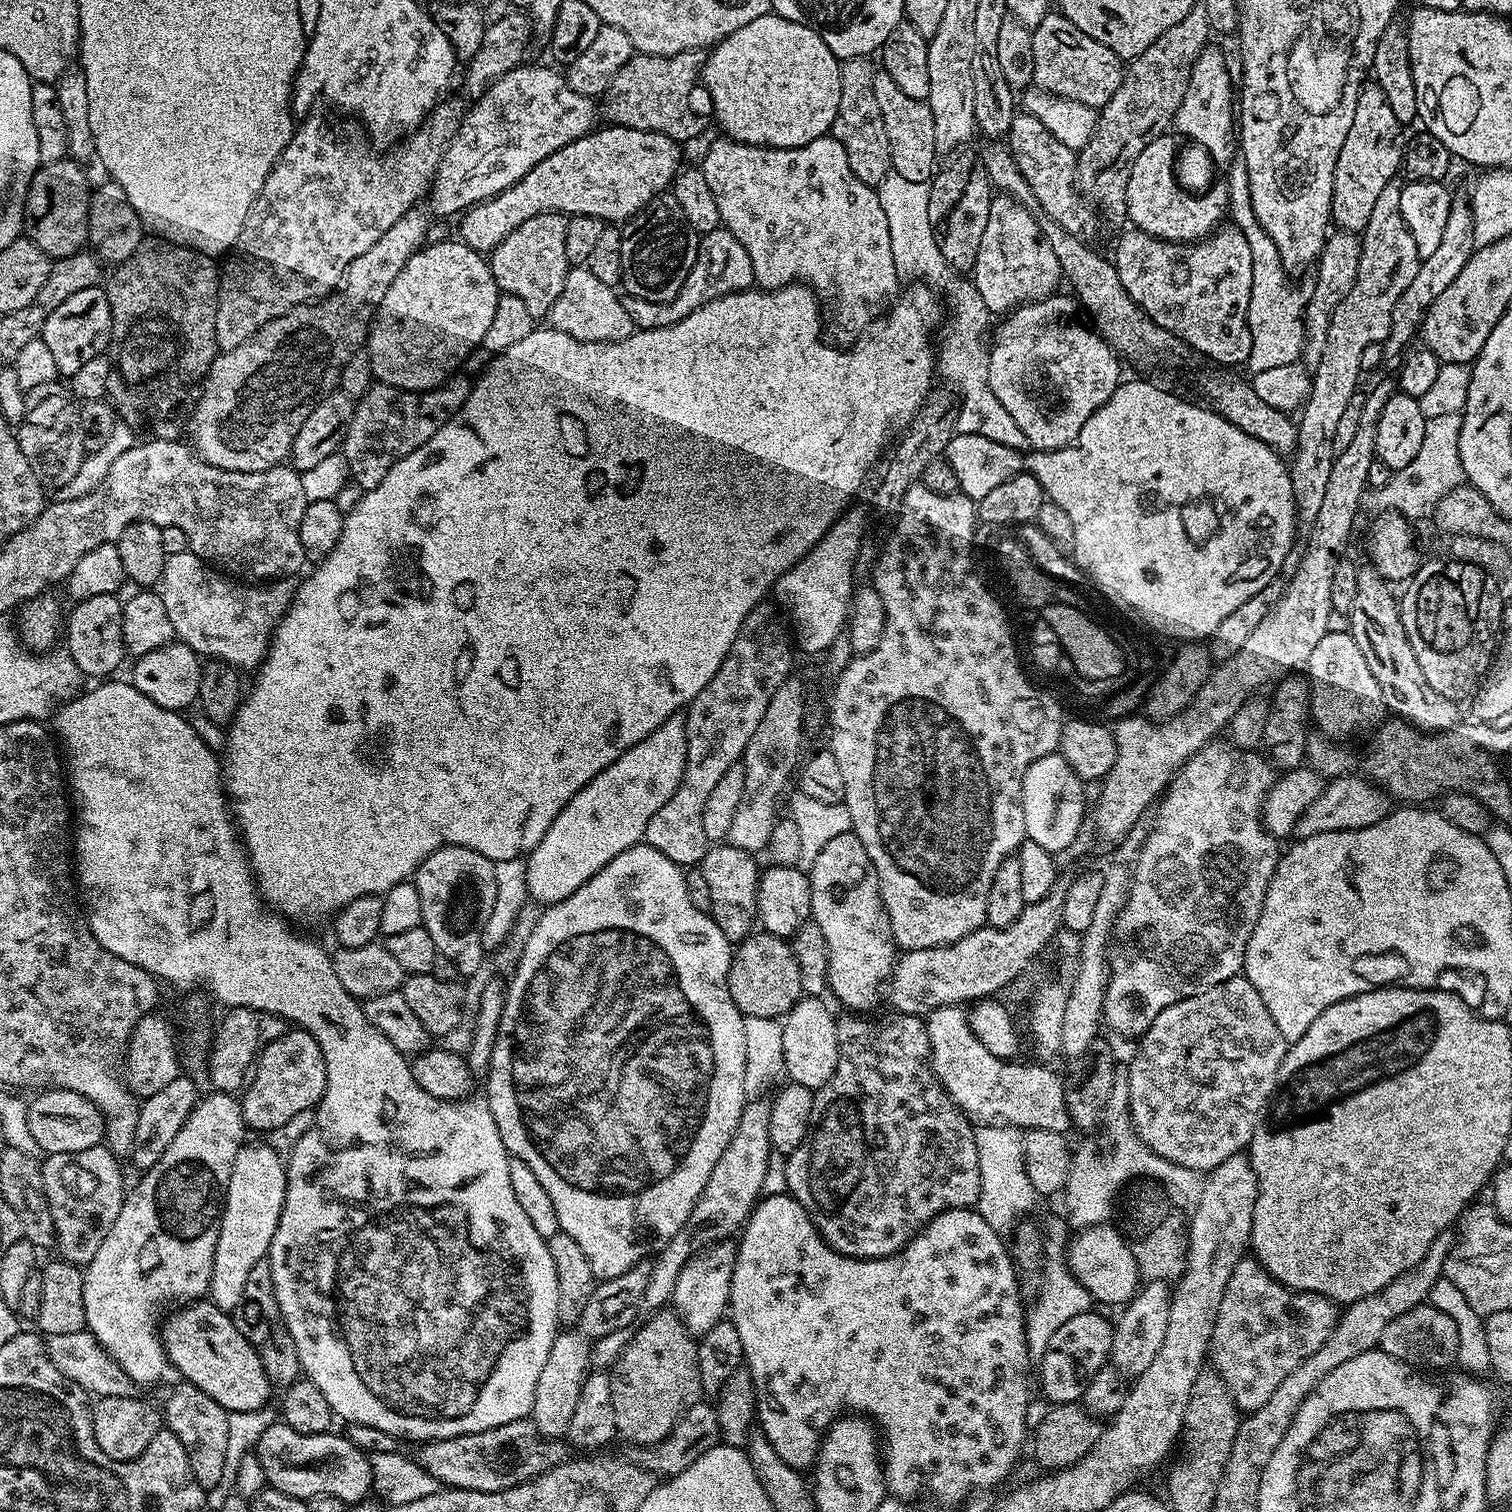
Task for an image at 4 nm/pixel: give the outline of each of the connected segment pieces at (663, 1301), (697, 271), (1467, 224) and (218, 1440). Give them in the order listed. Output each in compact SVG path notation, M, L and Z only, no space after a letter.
M764 1098L749 1099L742 1110L742 1118L738 1118L734 1138L730 1138L726 1150L722 1150L722 1158L718 1158L714 1170L710 1170L710 1182L706 1182L702 1194L695 1200L696 1205L694 1210L690 1210L690 1218L686 1218L682 1230L670 1238L670 1242L660 1249L651 1263L650 1283L644 1295L645 1309L663 1309L671 1301L678 1274L693 1255L714 1245L716 1241L727 1241L735 1237L743 1229L764 1192L766 1170L773 1156L770 1103Z
M723 226L703 233L698 246L698 258L678 294L670 302L646 302L628 298L624 300L626 310L630 314L633 325L641 328L661 328L670 326L686 314L694 314L702 305L717 300L719 296L749 291L756 284L754 266L750 266L750 254L746 254L746 246L730 234L730 230Z
M1460 198L1453 199L1450 218L1446 218L1446 231L1442 234L1442 243L1435 248L1434 254L1430 254L1430 258L1420 261L1418 274L1414 274L1410 286L1406 286L1406 290L1402 290L1402 296L1398 298L1398 306L1394 306L1392 329L1382 345L1382 351L1386 355L1399 357L1405 351L1405 348L1412 342L1410 341L1412 335L1414 337L1417 335L1428 308L1454 282L1454 278L1461 273L1467 260L1476 250L1474 218L1469 201L1467 199L1460 200Z
M187 1382L180 1385L168 1396L168 1401L162 1404L162 1420L167 1431L174 1433L178 1442L186 1446L186 1458L190 1458L190 1470L194 1478L206 1490L212 1490L215 1484L226 1480L226 1434L230 1432L228 1411L210 1394L198 1390L198 1386Z

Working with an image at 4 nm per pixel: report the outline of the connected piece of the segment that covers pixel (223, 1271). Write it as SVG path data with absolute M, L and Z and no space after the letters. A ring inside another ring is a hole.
M245 1142L240 1145L230 1174L230 1186L228 1187L228 1197L224 1199L224 1211L220 1214L218 1246L214 1250L214 1270L207 1290L207 1295L212 1303L217 1304L223 1312L232 1314L239 1309L240 1304L244 1301L246 1278L250 1274L251 1268L259 1260L267 1257L268 1247L274 1238L274 1230L278 1230L278 1218L282 1214L282 1206L286 1202L287 1181L288 1169L285 1157L271 1148L268 1143Z

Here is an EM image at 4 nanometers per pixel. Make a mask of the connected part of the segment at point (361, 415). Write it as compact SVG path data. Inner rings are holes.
M453 375L440 387L430 388L427 392L408 392L389 384L373 383L356 400L354 418L344 439L342 451L348 463L350 480L363 490L378 486L378 482L390 474L394 462L406 458L406 454L434 438L434 434L438 434L438 430L442 430L442 426L446 426L446 422L450 422L470 398L473 381L460 375Z

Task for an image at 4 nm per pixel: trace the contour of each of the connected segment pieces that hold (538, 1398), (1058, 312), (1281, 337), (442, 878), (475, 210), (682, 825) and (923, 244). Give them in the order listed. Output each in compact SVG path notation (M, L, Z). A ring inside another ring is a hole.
M564 1330L557 1333L549 1357L542 1366L535 1387L535 1398L532 1403L530 1419L535 1428L545 1439L559 1439L569 1428L571 1415L574 1414L578 1394L591 1367L591 1343L589 1339L576 1330Z
M1053 294L1015 309L1005 319L1009 320L1001 326L996 344L994 340L988 353L988 381L994 398L1006 406L1010 418L1014 418L1028 444L1041 452L1053 452L1071 444L1074 438L1078 438L1078 430L1086 426L1086 418L1097 412L1122 383L1121 357L1091 327L1083 328L1076 321L1078 305L1075 299L1071 295L1060 295Z
M1229 167L1226 172L1228 185L1227 215L1232 216L1231 223L1246 238L1250 246L1250 258L1254 266L1254 278L1250 286L1250 306L1248 307L1248 325L1250 326L1250 354L1246 361L1249 373L1271 370L1277 366L1295 364L1301 359L1306 343L1304 334L1305 297L1300 296L1296 288L1288 285L1289 273L1282 266L1282 258L1274 242L1262 230L1262 226L1254 218L1254 210L1250 206L1250 186L1248 172L1236 172Z
M449 844L420 863L414 873L418 898L422 901L422 926L434 938L437 953L450 958L464 978L485 967L482 930L494 910L494 863L469 848Z
M600 126L562 150L554 150L517 184L497 196L473 204L459 217L459 239L478 253L491 254L526 218L539 212L563 212L572 216L593 216L605 222L627 222L670 185L681 171L681 145L661 132L647 132L619 126Z
M716 682L710 688L703 688L688 705L684 716L686 770L670 802L666 802L666 806L662 806L662 810L658 810L654 818L650 818L650 826L646 826L644 831L643 843L658 850L658 854L666 854L670 862L681 866L699 865L707 854L710 842L706 838L706 830L702 830L702 810L706 807L706 798L710 790L714 790L714 785L721 780L722 774L726 774L730 766L741 763L746 742L750 742L750 737L754 735L748 724L740 728L740 736L730 736L730 740L726 740L726 712L714 712L716 708L710 708L710 700L714 704L714 694L718 688L720 686ZM712 732L718 734L712 736Z
M891 171L878 185L882 210L886 210L886 222L890 222L890 250L894 250L896 273L904 282L940 284L950 269L934 242L934 230L930 222L930 190L928 184L910 182L902 174Z

